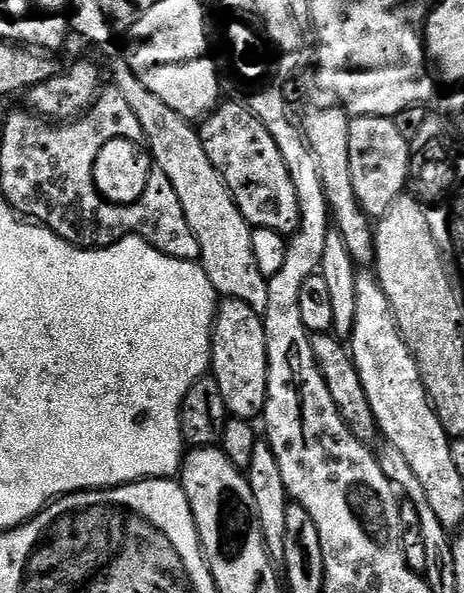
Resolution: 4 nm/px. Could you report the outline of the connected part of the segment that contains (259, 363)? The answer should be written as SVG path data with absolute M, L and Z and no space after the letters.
M237 299L220 300L219 307L215 310L215 325L211 329L210 372L217 379L217 387L221 387L221 399L225 399L225 407L232 418L254 422L262 414L265 403L267 402L267 336L265 335L262 316L257 311L253 311L253 307L245 307L245 303L241 303Z

